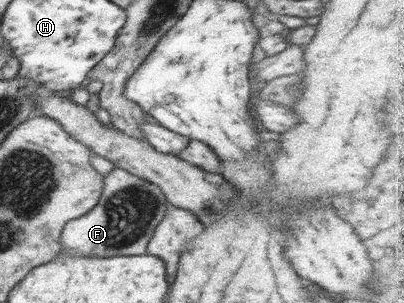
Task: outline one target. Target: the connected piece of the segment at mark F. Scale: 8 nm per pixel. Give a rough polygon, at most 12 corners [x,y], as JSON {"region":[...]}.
{"region":[[115,168],[97,205],[62,229],[62,253],[143,255],[165,194]]}

